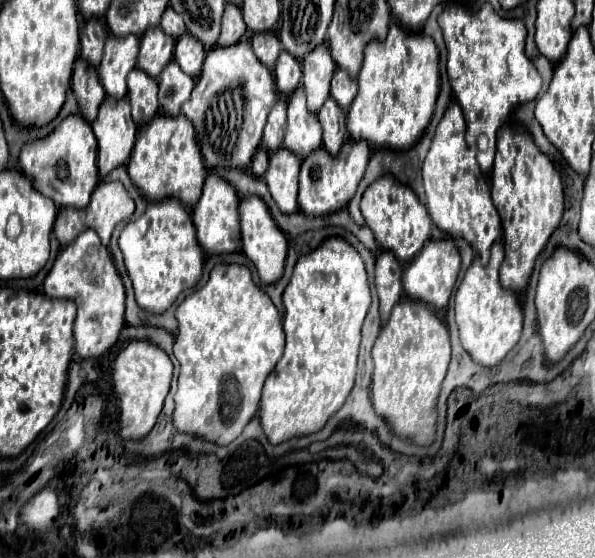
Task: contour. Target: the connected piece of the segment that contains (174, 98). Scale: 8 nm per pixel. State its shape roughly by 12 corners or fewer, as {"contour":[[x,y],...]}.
{"contour":[[173,60],[159,74],[159,104],[177,116],[193,78]]}

